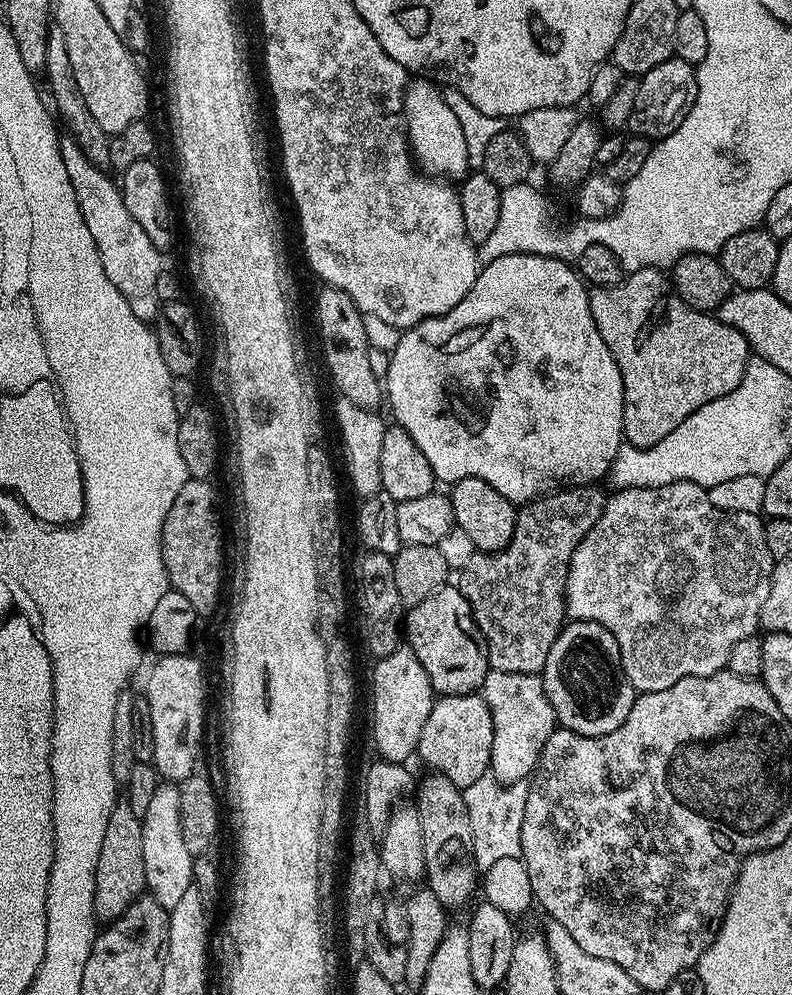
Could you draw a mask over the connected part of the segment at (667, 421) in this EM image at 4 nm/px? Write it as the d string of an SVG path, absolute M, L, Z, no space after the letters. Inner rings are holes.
M643 268L631 273L624 283L613 288L592 288L588 301L590 302L590 314L594 314L594 326L598 326L598 334L602 334L602 342L606 342L606 346L610 350L614 362L618 362L618 370L622 374L624 438L627 443L634 445L634 447L654 448L663 444L664 439L670 434L674 434L674 430L683 428L689 423L694 410L706 406L706 402L714 402L714 398L722 398L726 394L730 394L730 390L734 390L742 382L742 374L750 359L750 349L746 338L742 338L742 334L738 334L738 330L723 324L715 315L699 312L691 308L686 302L682 302L682 298L676 295L669 277L661 269Z

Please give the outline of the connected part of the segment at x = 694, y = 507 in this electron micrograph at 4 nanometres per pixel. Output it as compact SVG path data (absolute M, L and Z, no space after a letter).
M683 480L657 488L621 488L615 494L617 496L607 497L604 513L598 518L596 525L588 531L586 538L578 542L578 550L574 550L572 555L564 591L567 615L572 620L598 622L606 626L610 634L614 634L614 642L618 642L624 667L623 675L636 687L637 693L666 690L666 686L674 686L674 682L687 676L709 676L715 672L725 671L730 650L734 650L734 645L742 642L742 638L757 635L762 606L766 602L766 594L770 594L774 561L770 550L766 550L764 520L757 514L734 514L718 510L714 502L710 502L706 489L693 480Z

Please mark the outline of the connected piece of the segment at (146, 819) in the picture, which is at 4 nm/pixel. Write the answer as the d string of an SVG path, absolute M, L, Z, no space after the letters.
M160 782L148 796L148 805L142 808L142 854L145 866L147 895L157 900L167 910L172 909L193 886L192 855L186 850L182 838L182 823L179 813L180 789L175 783Z

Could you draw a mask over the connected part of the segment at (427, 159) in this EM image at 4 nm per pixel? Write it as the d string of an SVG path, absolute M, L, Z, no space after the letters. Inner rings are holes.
M413 79L405 90L404 127L408 134L411 155L419 171L429 177L447 178L452 182L468 175L470 157L467 154L462 125L458 123L454 110L450 110L444 92L431 79Z

